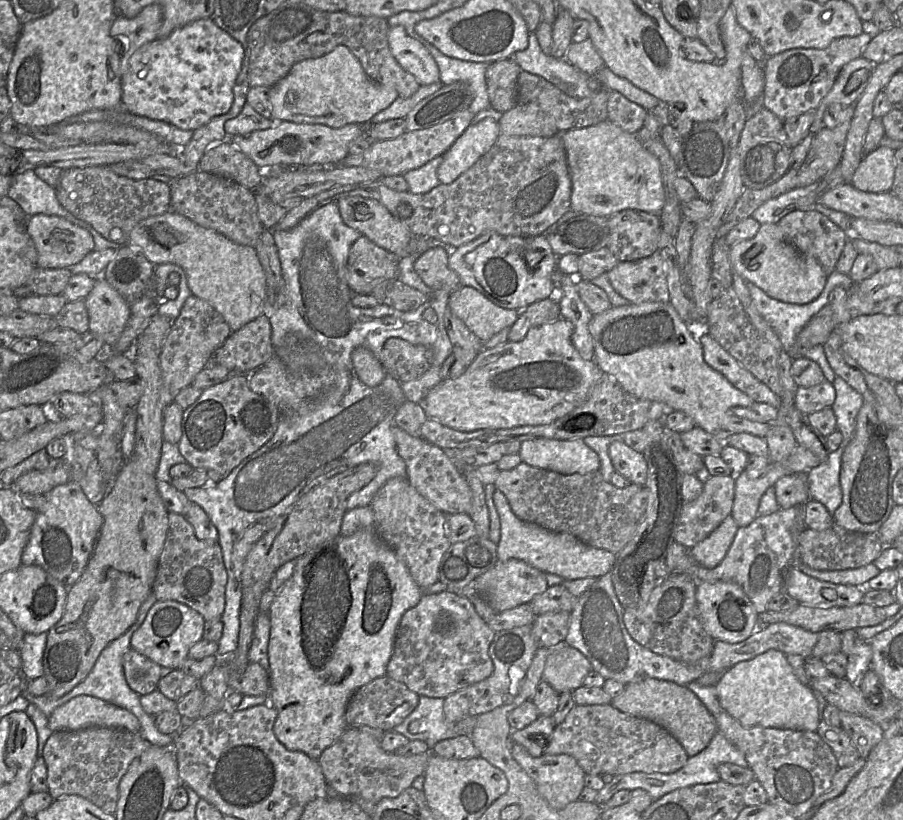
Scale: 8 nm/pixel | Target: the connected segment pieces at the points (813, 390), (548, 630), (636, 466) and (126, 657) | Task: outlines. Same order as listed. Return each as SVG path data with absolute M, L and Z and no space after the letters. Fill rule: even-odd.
M826 379L812 387L797 387L795 407L803 414L808 415L821 411L833 405L836 391L833 383Z
M560 611L538 615L533 623L532 635L539 648L549 648L564 641L570 622L571 612Z
M616 438L610 444L608 454L615 472L625 477L630 484L645 487L647 462L641 452L635 451L620 438Z
M129 649L122 657L123 671L129 687L139 695L157 689L161 676L161 666L143 654Z

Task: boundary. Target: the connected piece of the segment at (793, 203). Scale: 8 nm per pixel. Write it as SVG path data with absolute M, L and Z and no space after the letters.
M839 163L831 173L821 180L808 186L795 188L766 201L753 212L752 218L760 224L777 224L791 212L816 210L849 233L852 218L845 213L827 208L818 202L822 193L843 183L846 183L846 181L842 177Z

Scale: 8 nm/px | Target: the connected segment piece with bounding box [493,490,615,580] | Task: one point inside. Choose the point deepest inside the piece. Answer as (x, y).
(562, 554)

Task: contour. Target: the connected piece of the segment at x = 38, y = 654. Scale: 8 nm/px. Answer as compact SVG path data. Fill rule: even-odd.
M47 632L39 634L25 634L19 653L22 660L21 674L23 675L24 685L28 681L41 677L43 671L43 653L46 646Z

